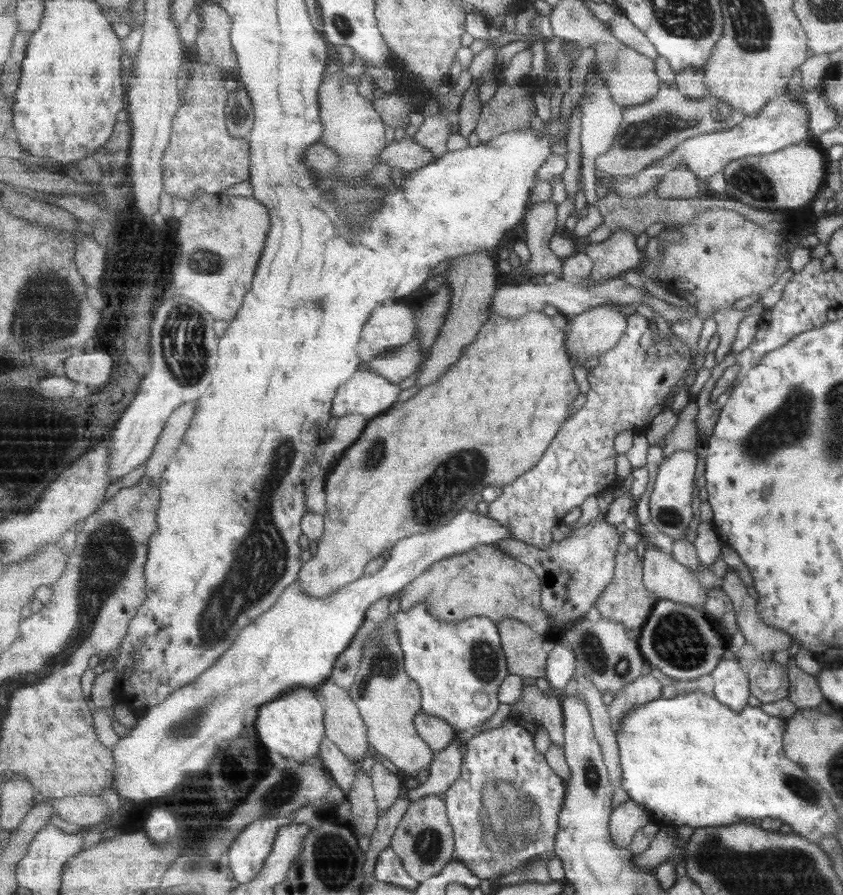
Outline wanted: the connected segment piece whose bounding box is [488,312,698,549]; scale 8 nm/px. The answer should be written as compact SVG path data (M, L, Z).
M633 313L628 316L627 319L628 327L626 328L626 333L621 338L620 343L617 346L613 347L611 350L608 350L605 353L605 356L602 356L602 360L599 360L599 364L596 367L592 367L588 370L588 379L591 383L591 390L586 394L587 400L584 405L569 419L565 422L565 425L561 428L560 435L553 440L551 447L549 447L548 452L545 453L543 459L531 469L531 472L527 472L525 476L520 476L514 484L506 485L501 489L501 496L495 499L489 504L488 515L493 517L495 520L498 520L504 527L507 527L512 532L512 538L517 540L522 540L527 544L537 545L539 548L544 549L545 547L551 546L553 543L553 528L561 522L563 516L567 516L575 506L581 506L589 496L596 496L600 492L603 492L605 489L615 489L615 481L617 481L617 450L615 450L615 439L619 434L629 431L634 434L639 434L644 431L647 431L655 420L655 417L663 412L664 409L669 406L667 402L667 396L671 392L673 386L677 386L679 382L683 382L685 386L693 386L693 380L698 372L693 370L693 354L691 354L691 348L685 344L677 334L668 339L663 334L657 333L657 337L653 336L651 331L651 326L645 317L639 315L638 313Z

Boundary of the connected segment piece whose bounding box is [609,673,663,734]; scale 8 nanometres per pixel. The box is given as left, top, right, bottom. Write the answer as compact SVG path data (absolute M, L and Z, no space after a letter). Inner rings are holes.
M652 673L641 675L635 682L628 684L609 705L612 727L616 730L616 734L622 730L624 716L630 710L659 699L663 694L661 690L663 690L661 681L655 678Z

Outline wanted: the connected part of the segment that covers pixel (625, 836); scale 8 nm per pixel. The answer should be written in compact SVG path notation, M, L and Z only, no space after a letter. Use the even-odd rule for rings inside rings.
M622 801L613 810L610 820L612 839L617 846L628 848L636 832L653 821L652 814L635 801Z

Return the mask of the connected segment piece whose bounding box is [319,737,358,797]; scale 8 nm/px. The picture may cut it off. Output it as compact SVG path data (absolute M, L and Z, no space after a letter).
M328 737L321 743L319 757L347 797L358 778L358 768L354 762Z

